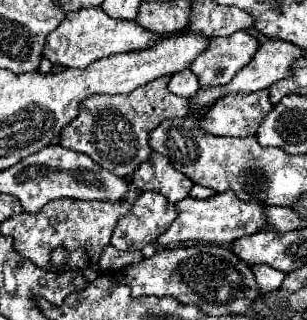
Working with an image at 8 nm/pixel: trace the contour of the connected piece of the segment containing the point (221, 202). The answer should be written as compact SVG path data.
M231 190L215 194L207 200L193 200L185 198L177 204L177 216L169 230L157 238L159 246L177 246L183 242L211 242L211 244L231 244L239 238L251 236L253 232L259 232L265 226L265 216L263 216L263 204L261 202L245 202L239 200Z

